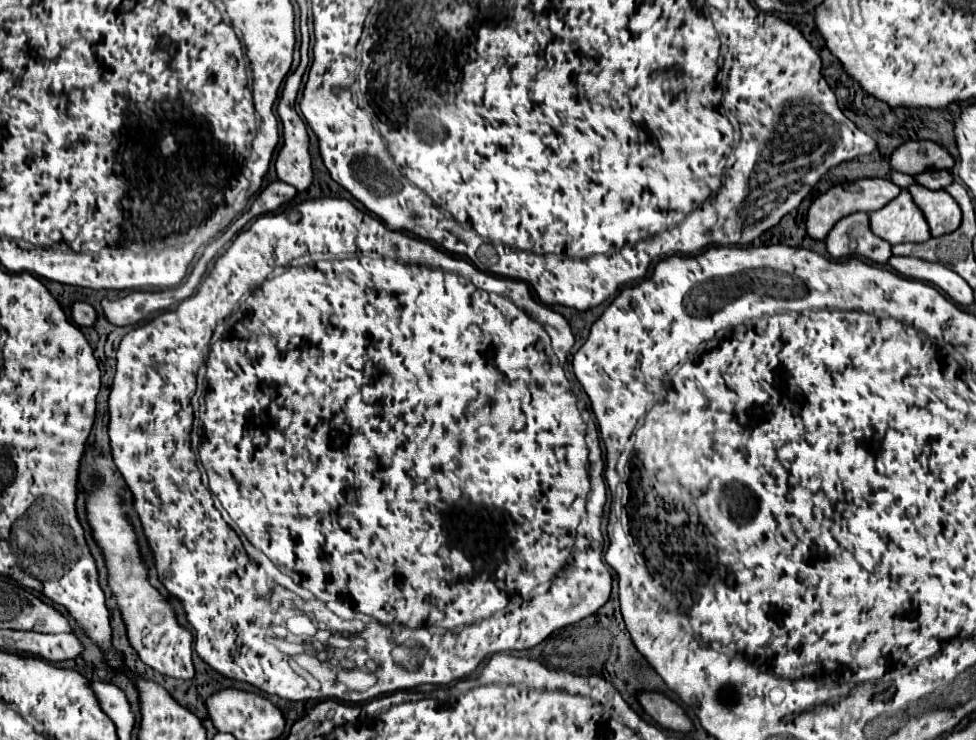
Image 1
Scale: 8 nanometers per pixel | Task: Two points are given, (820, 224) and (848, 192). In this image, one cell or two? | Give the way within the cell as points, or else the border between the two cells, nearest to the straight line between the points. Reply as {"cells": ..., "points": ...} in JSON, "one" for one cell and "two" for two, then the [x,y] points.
{"cells":"one","points":[[835,210]]}

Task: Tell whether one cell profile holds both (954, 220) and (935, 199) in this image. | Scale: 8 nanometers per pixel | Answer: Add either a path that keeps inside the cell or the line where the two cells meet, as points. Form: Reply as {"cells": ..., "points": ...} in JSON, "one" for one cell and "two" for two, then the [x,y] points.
{"cells":"one","points":[[956,212]]}

